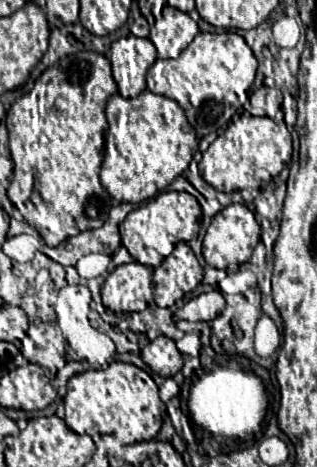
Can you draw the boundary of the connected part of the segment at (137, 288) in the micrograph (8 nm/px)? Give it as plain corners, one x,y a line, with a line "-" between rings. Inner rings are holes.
137,261
119,265
101,289
103,305
115,313
154,308
153,271

